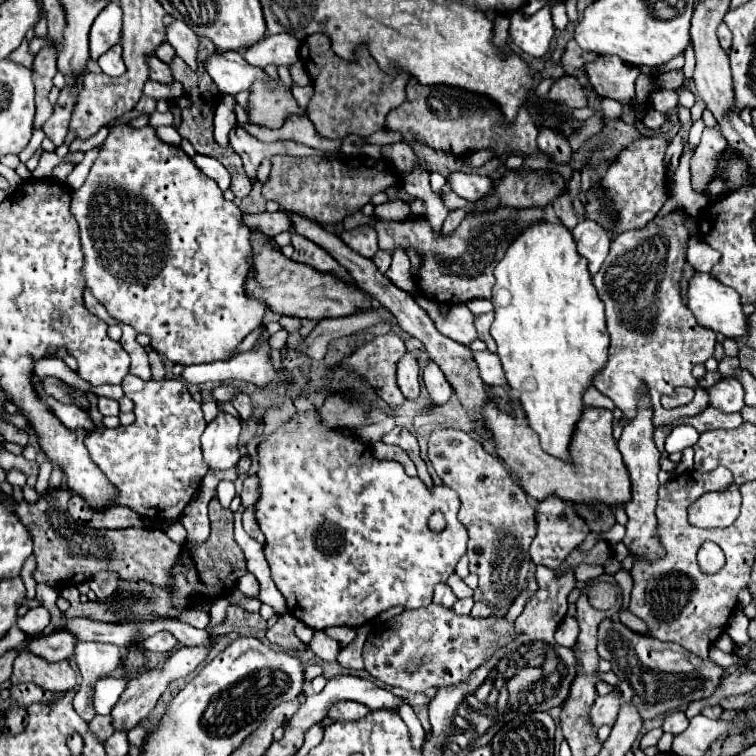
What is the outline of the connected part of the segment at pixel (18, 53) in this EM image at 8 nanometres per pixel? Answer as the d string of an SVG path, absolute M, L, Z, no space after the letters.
M24 41L16 51L12 51L12 55L8 57L10 61L16 61L16 63L22 63L24 67L32 69L32 59L34 59L34 53L30 53L28 49L28 41Z

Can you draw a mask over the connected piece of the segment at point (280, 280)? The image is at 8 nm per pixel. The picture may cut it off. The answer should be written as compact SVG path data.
M252 235L252 277L244 283L248 295L264 301L264 305L280 315L290 315L298 319L326 319L326 317L346 317L354 315L358 309L368 309L372 305L370 297L344 281L334 279L332 275L324 275L304 263L296 263L284 257L278 249L274 249L272 241L264 235Z

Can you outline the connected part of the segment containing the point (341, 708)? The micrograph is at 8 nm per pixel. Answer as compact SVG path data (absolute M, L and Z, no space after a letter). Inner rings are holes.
M340 701L340 703L336 703L336 705L330 707L328 717L332 721L358 721L358 719L362 719L368 713L370 713L370 709L366 705L362 705L362 703Z

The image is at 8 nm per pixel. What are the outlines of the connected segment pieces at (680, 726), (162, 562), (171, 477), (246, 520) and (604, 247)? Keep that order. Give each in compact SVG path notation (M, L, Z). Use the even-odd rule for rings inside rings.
M672 713L672 715L668 715L668 717L664 719L662 729L664 729L666 733L680 735L682 731L686 731L686 729L688 729L688 717L686 717L684 713Z
M48 487L48 493L40 497L36 503L14 501L14 513L24 523L34 539L34 555L36 555L36 571L34 581L46 583L56 591L66 587L76 587L88 579L92 579L98 571L108 569L120 573L120 579L148 581L156 585L168 585L170 569L176 563L180 553L180 545L170 541L160 529L142 529L131 527L126 529L92 529L80 527L68 513L68 499L72 491L64 487L58 489Z
M126 375L122 389L134 401L136 421L130 427L88 429L84 443L90 459L118 489L116 505L132 507L132 511L152 523L176 521L208 473L200 447L200 435L206 425L200 403L176 379L166 379L166 385L148 385L134 375Z
M254 505L244 511L242 523L244 523L244 529L246 529L246 533L248 533L250 537L254 537L258 543L264 543L264 535L262 535L262 531L260 531L258 523L256 523L256 517L254 517Z
M580 221L574 227L572 237L576 241L576 251L588 261L590 275L596 275L608 255L610 235L600 225L596 225L592 221Z

